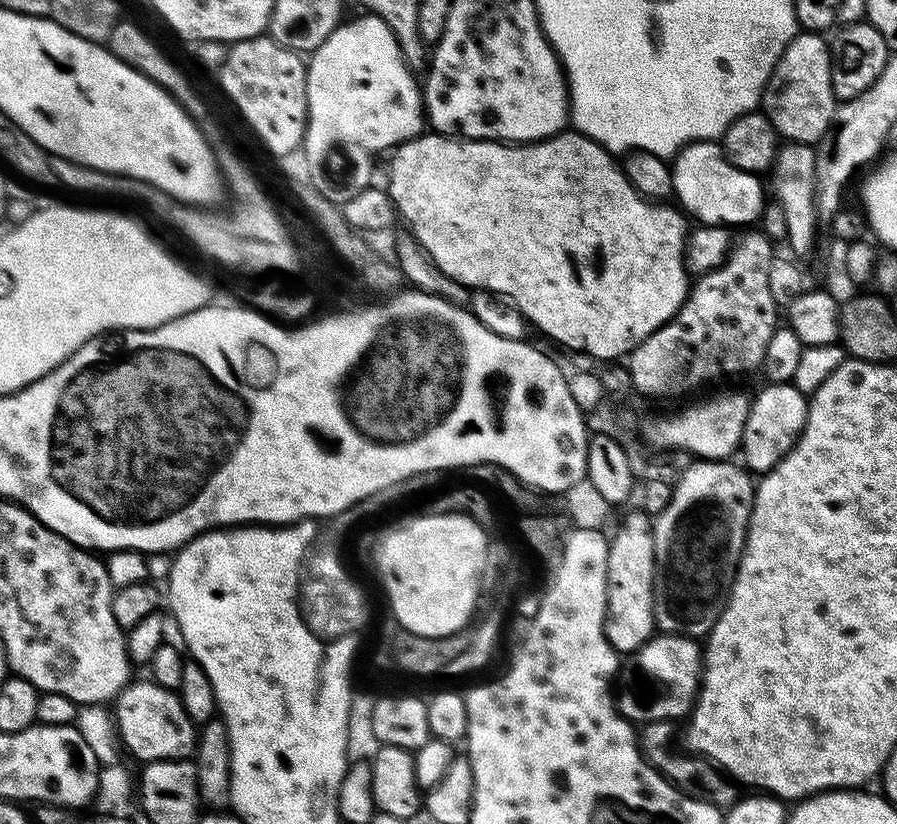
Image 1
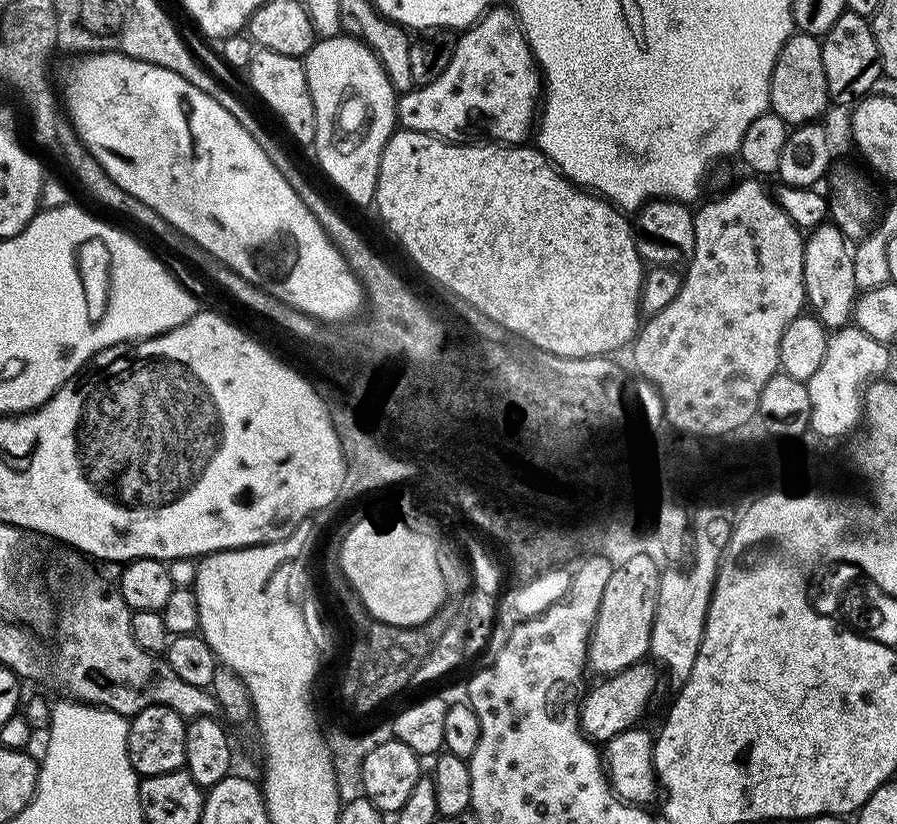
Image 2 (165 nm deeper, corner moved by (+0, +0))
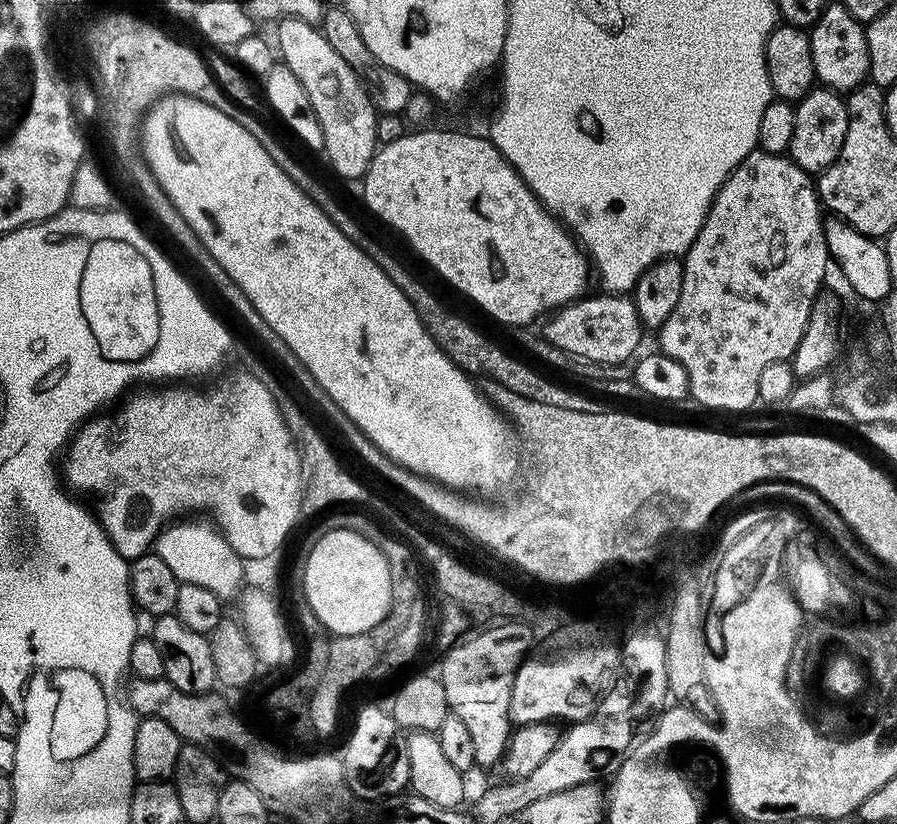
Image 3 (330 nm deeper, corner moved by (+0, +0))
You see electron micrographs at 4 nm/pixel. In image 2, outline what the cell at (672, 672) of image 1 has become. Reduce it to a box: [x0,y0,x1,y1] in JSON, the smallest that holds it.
[580,662,656,742]

